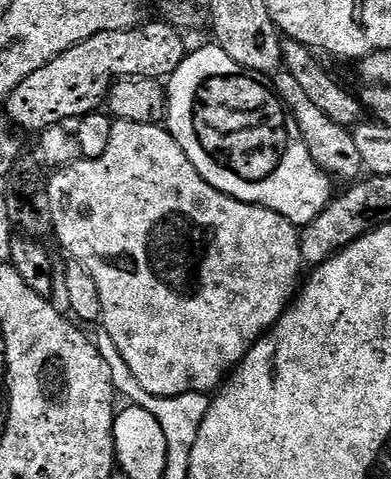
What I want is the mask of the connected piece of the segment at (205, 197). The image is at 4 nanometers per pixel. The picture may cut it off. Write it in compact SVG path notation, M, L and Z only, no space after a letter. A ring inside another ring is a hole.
M115 121L112 140L108 140L108 149L104 151L104 156L81 157L76 162L55 169L52 174L46 182L46 194L51 210L53 237L58 237L59 244L71 254L69 257L73 261L79 262L81 266L88 268L88 272L92 272L92 280L96 280L96 288L100 288L101 329L106 330L108 336L112 336L112 344L120 348L120 356L124 356L124 364L132 368L132 376L136 376L140 386L146 392L152 392L152 396L167 398L217 391L242 361L242 357L257 344L258 339L280 321L282 313L295 297L303 277L302 270L304 271L298 243L299 227L293 226L287 218L268 208L241 202L212 188L212 184L208 184L204 176L196 172L192 160L184 156L180 144L176 144L170 131L158 124Z

